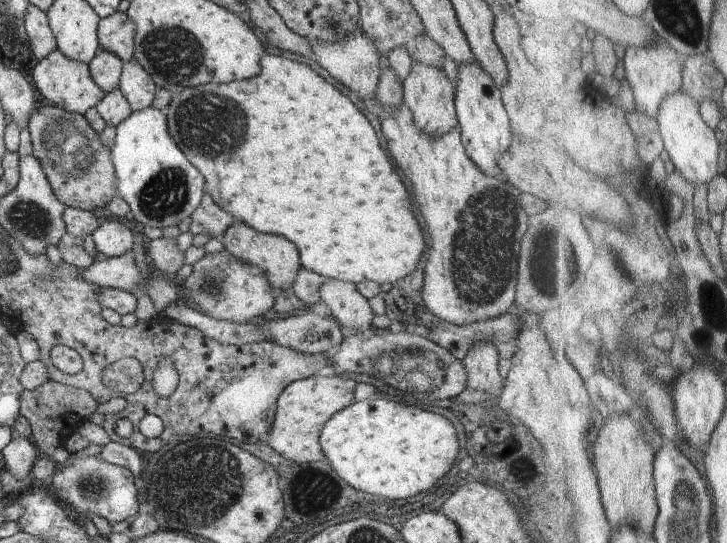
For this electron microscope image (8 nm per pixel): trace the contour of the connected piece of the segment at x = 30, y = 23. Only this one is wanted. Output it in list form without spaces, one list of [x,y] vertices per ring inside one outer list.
[[[31,3],[28,6],[25,19],[26,34],[32,53],[37,59],[45,58],[51,51],[57,49],[57,43],[49,28],[47,14]]]

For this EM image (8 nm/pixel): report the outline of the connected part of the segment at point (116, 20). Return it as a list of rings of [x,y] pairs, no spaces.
[[[116,11],[103,17],[97,25],[100,49],[112,52],[123,64],[133,59],[134,24],[124,12]]]

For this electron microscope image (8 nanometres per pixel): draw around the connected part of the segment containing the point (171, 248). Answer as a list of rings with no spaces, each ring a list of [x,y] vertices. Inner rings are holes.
[[[159,238],[147,241],[146,253],[154,273],[175,277],[184,265],[184,252],[176,247],[176,239]]]

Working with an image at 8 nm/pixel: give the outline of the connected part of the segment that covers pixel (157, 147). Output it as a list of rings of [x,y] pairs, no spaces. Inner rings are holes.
[[[145,107],[144,110],[132,112],[115,127],[115,142],[111,153],[111,162],[117,177],[117,195],[129,207],[133,220],[141,226],[164,229],[177,226],[191,217],[200,205],[204,194],[204,176],[185,158],[180,148],[172,141],[167,128],[166,113],[163,110]]]

